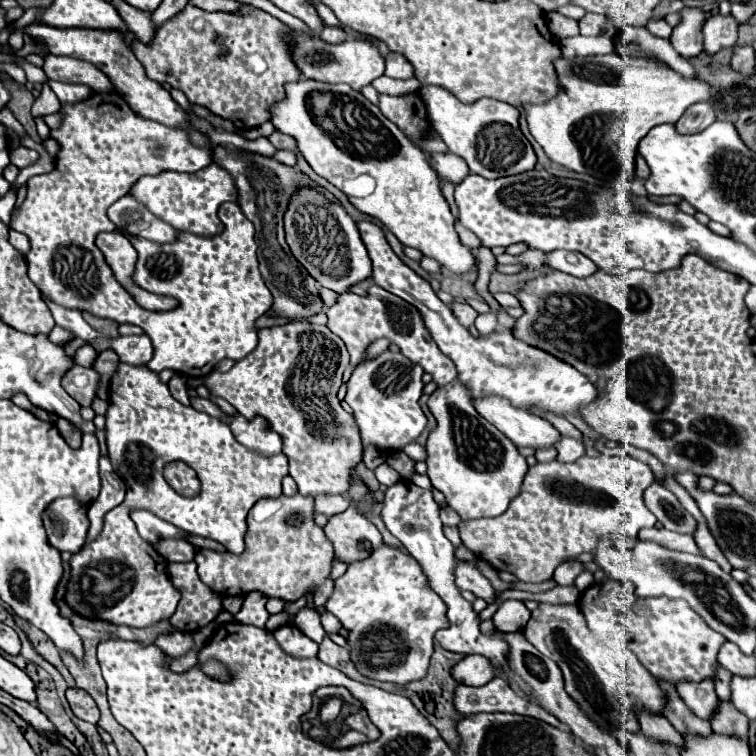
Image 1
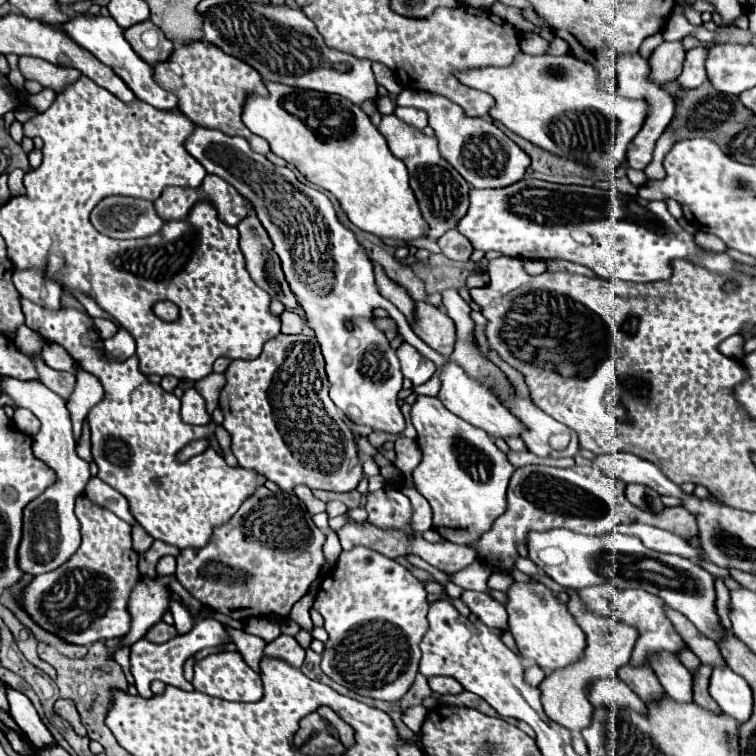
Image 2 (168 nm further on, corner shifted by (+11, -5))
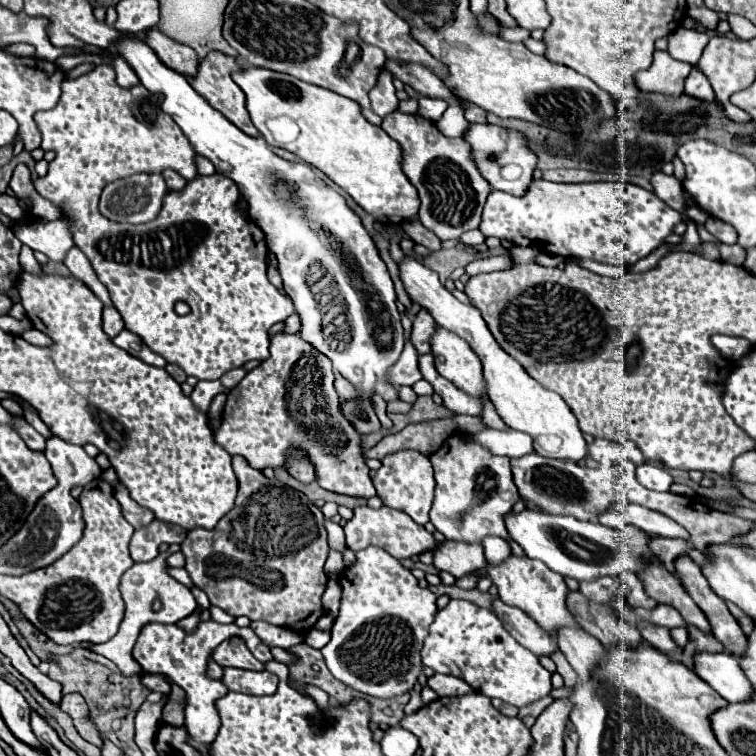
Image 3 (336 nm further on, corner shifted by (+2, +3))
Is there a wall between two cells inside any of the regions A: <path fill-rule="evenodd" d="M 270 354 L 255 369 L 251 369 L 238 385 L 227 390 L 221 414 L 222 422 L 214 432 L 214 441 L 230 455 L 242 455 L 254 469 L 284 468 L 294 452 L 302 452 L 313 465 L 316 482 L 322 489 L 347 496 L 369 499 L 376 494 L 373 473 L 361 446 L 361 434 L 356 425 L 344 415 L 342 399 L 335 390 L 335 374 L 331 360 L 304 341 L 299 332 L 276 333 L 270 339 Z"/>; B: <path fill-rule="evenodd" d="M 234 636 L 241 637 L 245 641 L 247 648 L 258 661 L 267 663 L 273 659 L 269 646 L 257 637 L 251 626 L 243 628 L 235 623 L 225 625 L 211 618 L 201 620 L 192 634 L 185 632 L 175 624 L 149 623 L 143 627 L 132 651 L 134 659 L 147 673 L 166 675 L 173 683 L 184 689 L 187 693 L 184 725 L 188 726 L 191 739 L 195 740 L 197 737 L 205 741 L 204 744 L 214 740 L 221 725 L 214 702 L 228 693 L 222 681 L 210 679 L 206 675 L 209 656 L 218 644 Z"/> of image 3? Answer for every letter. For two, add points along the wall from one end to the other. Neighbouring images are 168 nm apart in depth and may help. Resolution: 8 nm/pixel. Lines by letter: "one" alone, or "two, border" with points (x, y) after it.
A: one
B: one

